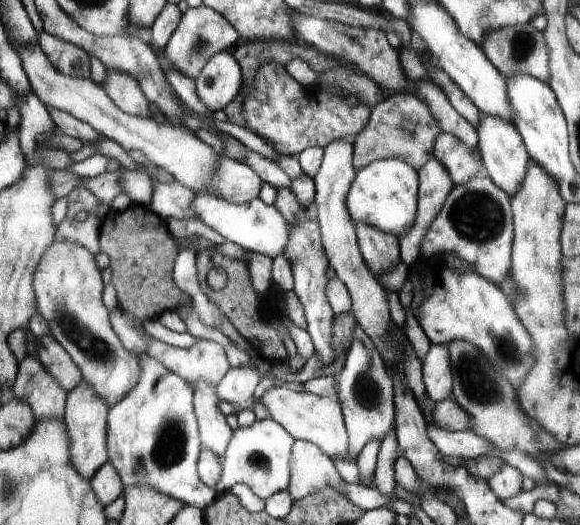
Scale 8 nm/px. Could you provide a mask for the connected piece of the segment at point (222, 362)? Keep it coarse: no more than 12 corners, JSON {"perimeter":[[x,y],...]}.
{"perimeter":[[150,337],[147,355],[189,382],[216,386],[230,369],[225,349],[196,340],[184,349]]}

